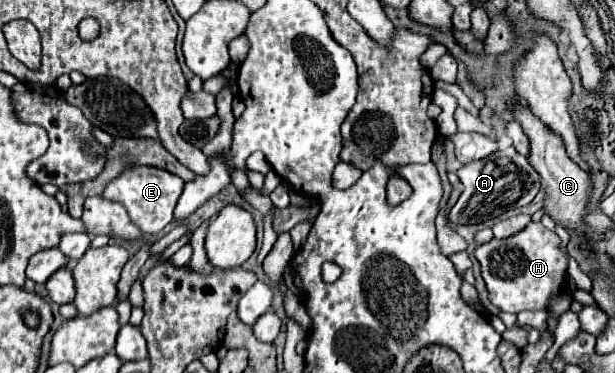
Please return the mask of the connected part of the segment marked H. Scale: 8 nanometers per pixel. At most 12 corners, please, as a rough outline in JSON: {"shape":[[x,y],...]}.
{"shape":[[530,222],[476,248],[490,302],[544,310],[566,290],[568,252]]}

